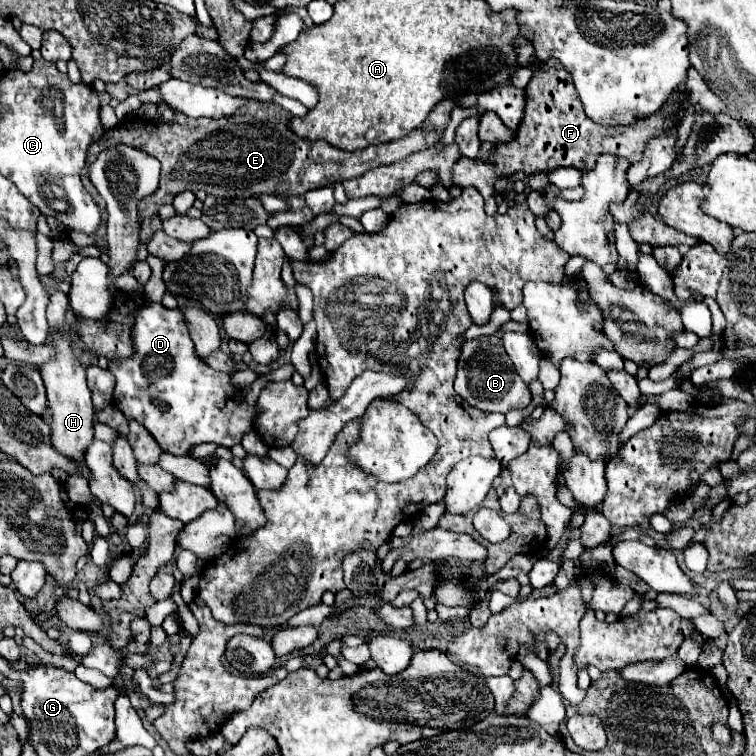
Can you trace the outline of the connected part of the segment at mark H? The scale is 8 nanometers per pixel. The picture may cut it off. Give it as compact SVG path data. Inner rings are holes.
M66 337L56 339L56 359L46 363L40 373L48 393L48 409L52 411L52 425L50 425L50 439L52 447L64 457L74 459L76 465L84 465L84 453L94 439L94 407L90 399L90 389L86 385L86 371L80 361L72 355L70 343Z

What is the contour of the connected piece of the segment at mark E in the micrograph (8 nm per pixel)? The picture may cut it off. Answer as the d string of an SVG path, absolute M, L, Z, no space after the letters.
M248 99L248 103L240 107L236 115L228 115L224 119L192 119L180 113L176 113L174 125L154 125L146 119L128 119L120 127L106 131L100 141L90 145L86 163L92 163L104 147L116 145L130 145L140 151L146 151L148 155L152 153L156 159L160 159L162 173L158 189L150 197L144 197L138 207L138 215L142 221L144 217L158 215L158 209L166 203L172 203L172 199L182 191L196 193L202 189L208 195L224 199L274 195L250 191L282 191L282 195L304 195L306 191L316 189L316 183L308 183L304 179L308 165L314 163L316 159L342 163L342 177L346 179L360 177L364 171L370 171L372 167L396 163L412 155L412 151L424 151L424 147L428 147L428 139L424 139L422 131L424 129L444 131L450 121L450 115L442 107L436 107L424 119L418 131L412 131L400 141L370 145L366 149L352 153L332 147L326 141L308 141L294 135L286 127L288 119L290 113L280 105L262 103L254 99Z

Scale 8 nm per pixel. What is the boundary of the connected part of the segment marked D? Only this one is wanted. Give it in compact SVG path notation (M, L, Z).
M148 303L136 313L136 323L132 331L134 357L120 363L120 359L110 361L108 371L116 377L114 405L124 413L128 421L138 421L146 431L158 441L162 451L172 455L190 455L192 447L198 443L218 443L232 447L242 441L242 437L252 429L252 419L256 417L256 405L248 407L240 389L232 385L232 375L220 375L208 367L194 351L194 343L188 335L184 317L178 309L166 309L162 303Z

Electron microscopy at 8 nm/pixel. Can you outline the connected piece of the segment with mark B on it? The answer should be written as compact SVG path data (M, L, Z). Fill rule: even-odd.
M478 339L466 341L462 345L462 355L458 361L458 375L454 381L454 391L472 407L476 407L480 411L498 411L498 413L506 413L510 409L524 409L530 405L530 399L532 399L530 389L516 375L508 355L506 353L492 355L492 353L480 351ZM472 363L476 363L478 367L472 369Z

